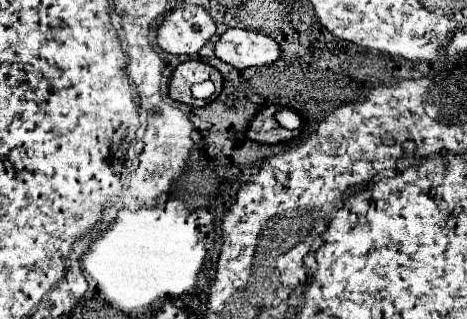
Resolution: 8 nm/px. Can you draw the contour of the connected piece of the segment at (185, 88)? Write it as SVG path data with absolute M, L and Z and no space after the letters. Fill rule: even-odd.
M187 60L183 64L179 64L171 76L171 84L169 84L169 96L173 100L179 100L179 102L185 102L185 104L191 104L191 106L205 106L209 104L219 92L221 92L221 86L223 86L223 76L217 68L201 62L201 60ZM211 78L217 86L217 92L207 98L207 100L197 100L193 98L191 94L191 86L195 82L203 82Z

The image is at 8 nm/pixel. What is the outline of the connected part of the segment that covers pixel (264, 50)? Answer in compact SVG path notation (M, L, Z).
M229 28L215 44L215 56L241 70L279 60L281 46L267 34L243 28Z

